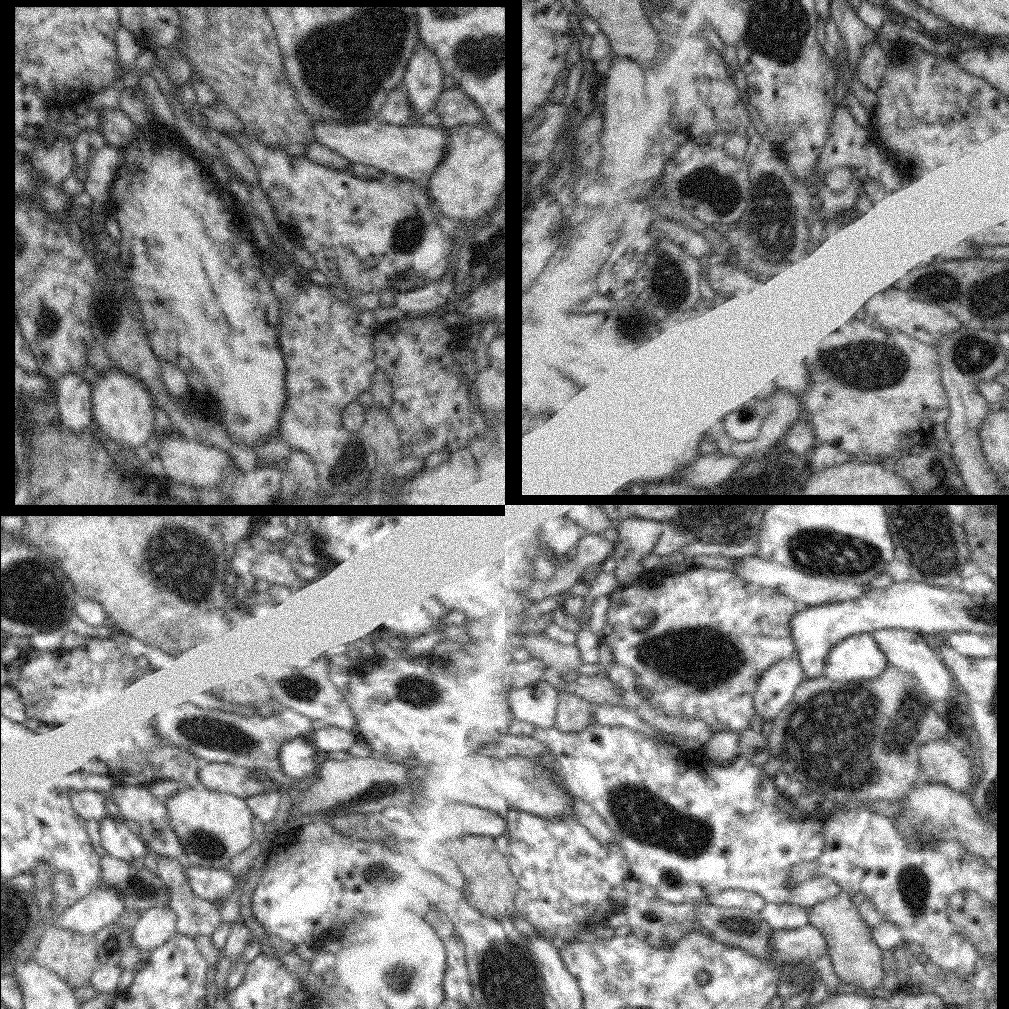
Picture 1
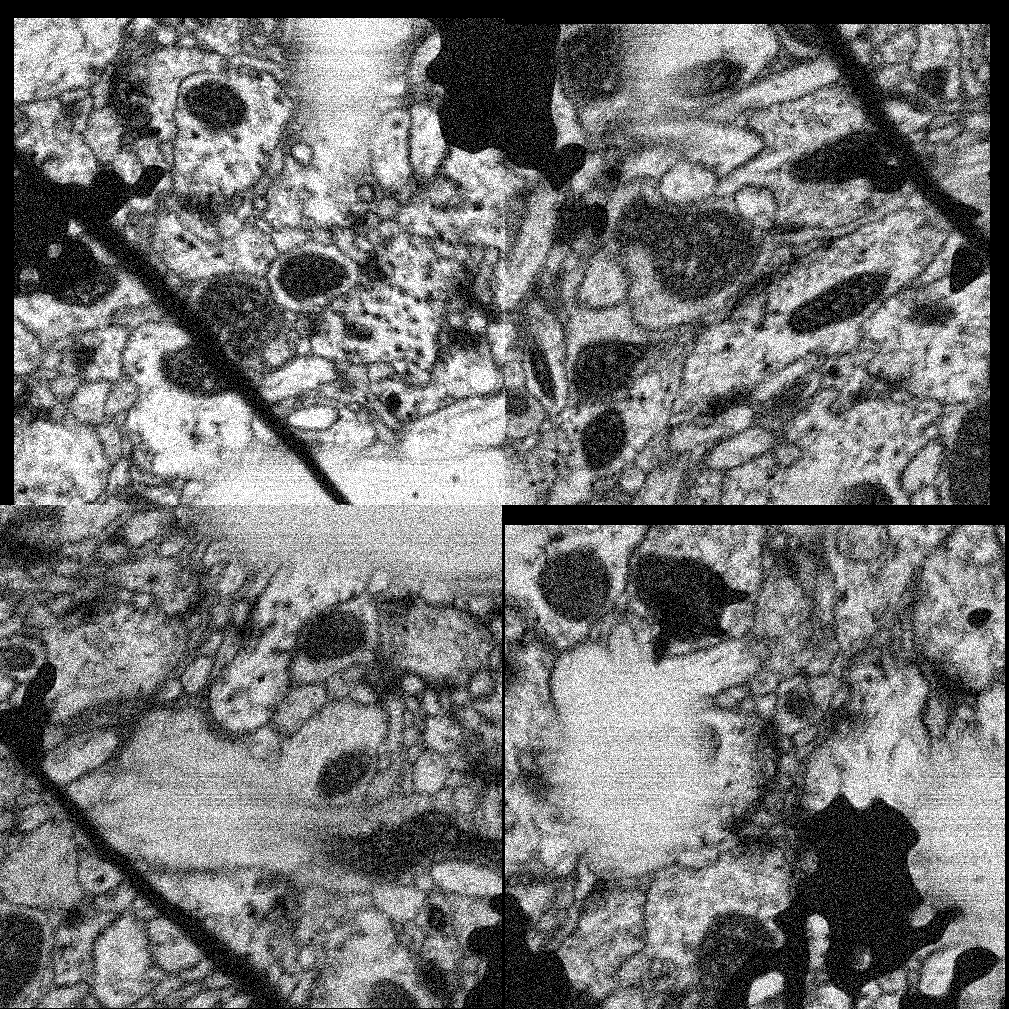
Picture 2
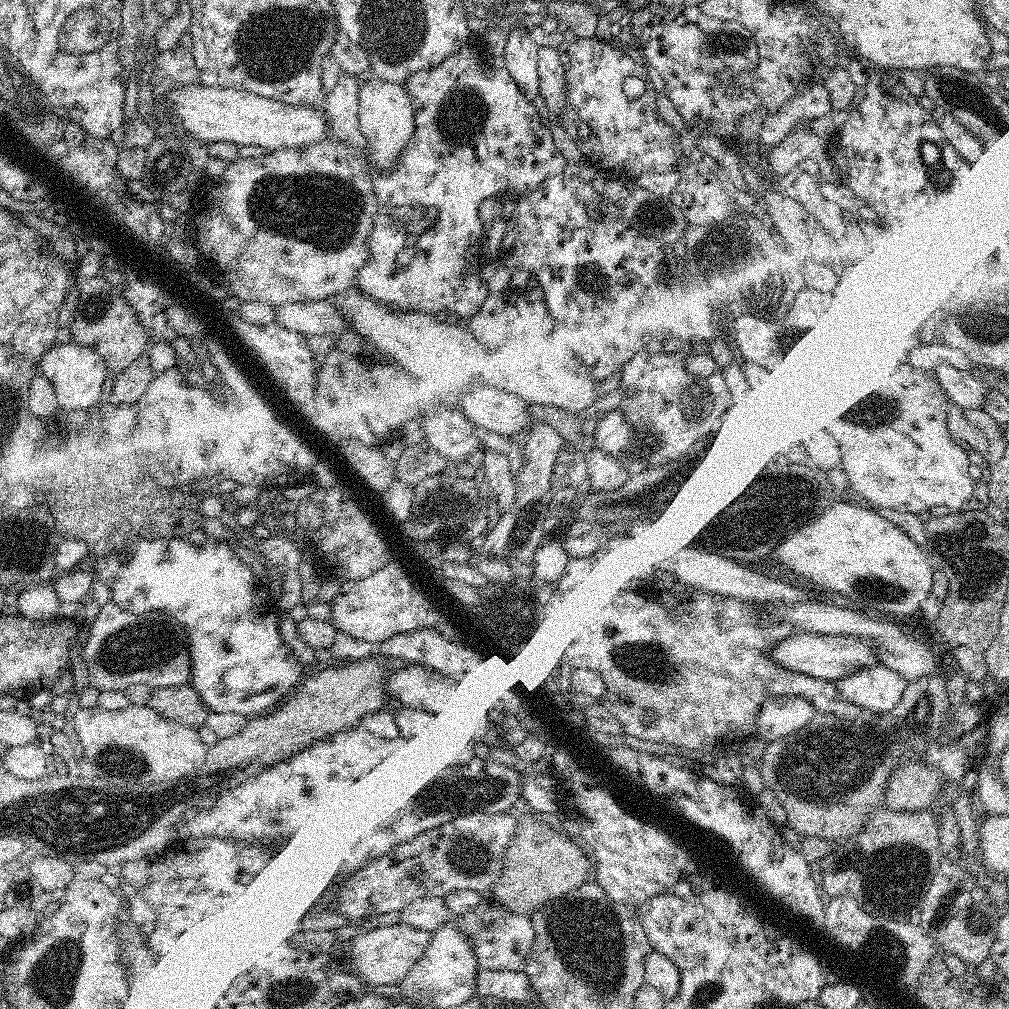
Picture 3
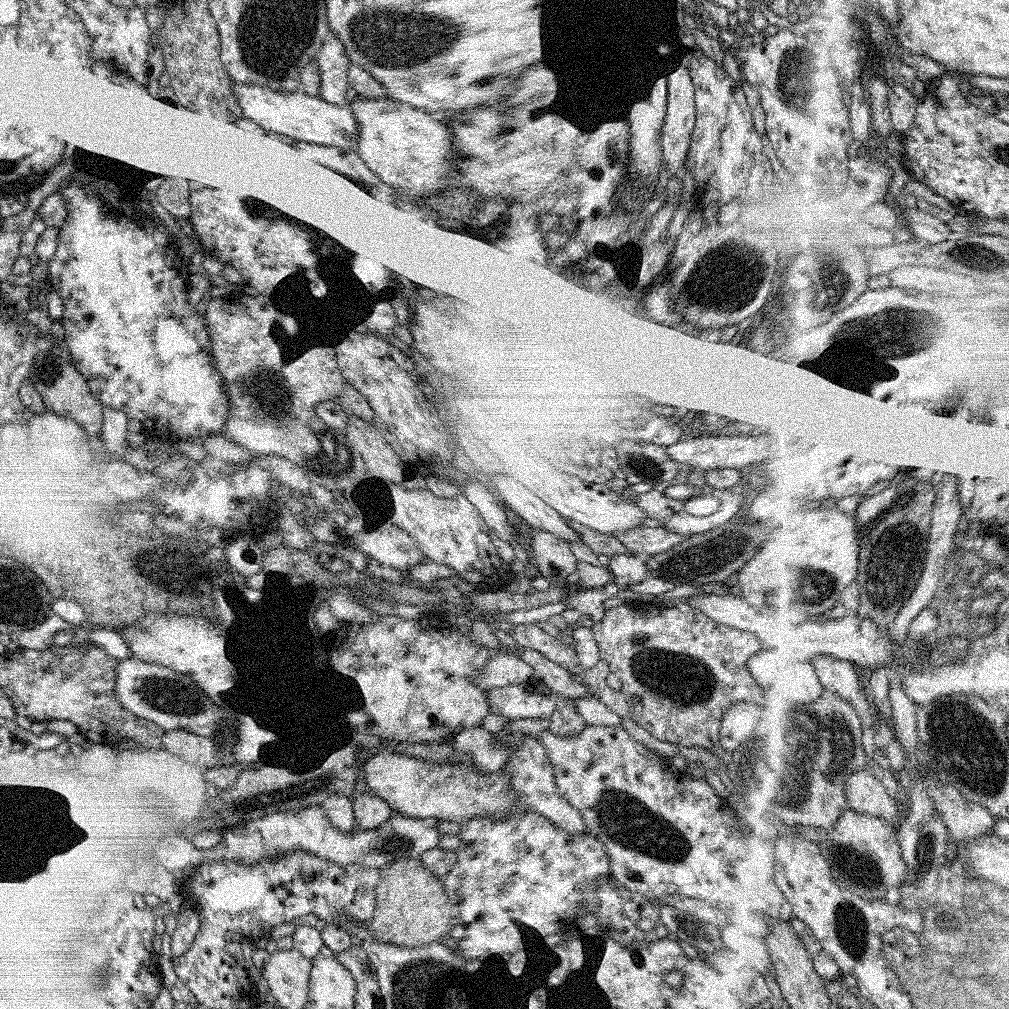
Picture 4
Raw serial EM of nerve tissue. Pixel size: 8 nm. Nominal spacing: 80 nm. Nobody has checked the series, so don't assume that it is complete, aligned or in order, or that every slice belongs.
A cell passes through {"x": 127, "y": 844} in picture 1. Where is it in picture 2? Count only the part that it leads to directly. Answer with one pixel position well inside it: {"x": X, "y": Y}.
{"x": 431, "y": 771}

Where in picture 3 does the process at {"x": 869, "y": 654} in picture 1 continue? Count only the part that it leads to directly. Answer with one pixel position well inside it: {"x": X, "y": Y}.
{"x": 875, "y": 687}

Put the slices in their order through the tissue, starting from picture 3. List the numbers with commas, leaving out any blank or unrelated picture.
3, 2, 4, 1

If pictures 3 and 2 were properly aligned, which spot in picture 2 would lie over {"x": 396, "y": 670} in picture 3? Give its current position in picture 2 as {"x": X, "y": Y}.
{"x": 127, "y": 727}

